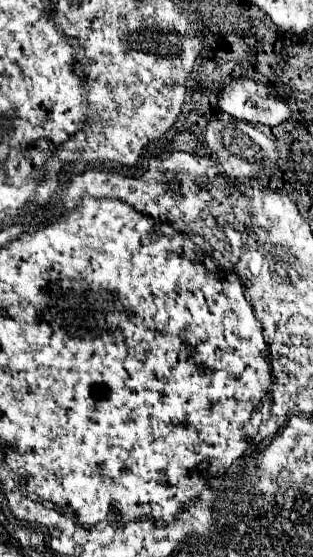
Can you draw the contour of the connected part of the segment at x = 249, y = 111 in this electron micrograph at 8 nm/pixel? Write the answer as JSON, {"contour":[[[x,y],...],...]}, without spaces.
{"contour":[[[250,79],[226,81],[220,93],[220,107],[242,123],[266,127],[278,127],[292,117],[288,103],[274,89]]]}

